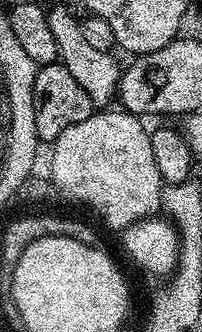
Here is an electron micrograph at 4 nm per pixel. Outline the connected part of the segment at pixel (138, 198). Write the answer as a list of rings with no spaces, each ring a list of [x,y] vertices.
[[[113,111],[94,112],[83,122],[67,127],[51,145],[53,162],[48,172],[62,194],[82,201],[111,228],[124,231],[137,221],[152,218],[161,209],[163,182],[159,167],[155,167],[146,122],[124,111],[109,112]]]

